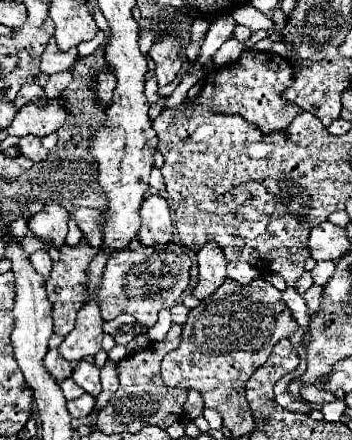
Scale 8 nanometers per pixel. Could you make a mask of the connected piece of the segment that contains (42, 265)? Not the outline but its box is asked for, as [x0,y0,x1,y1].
[29,250,53,280]

